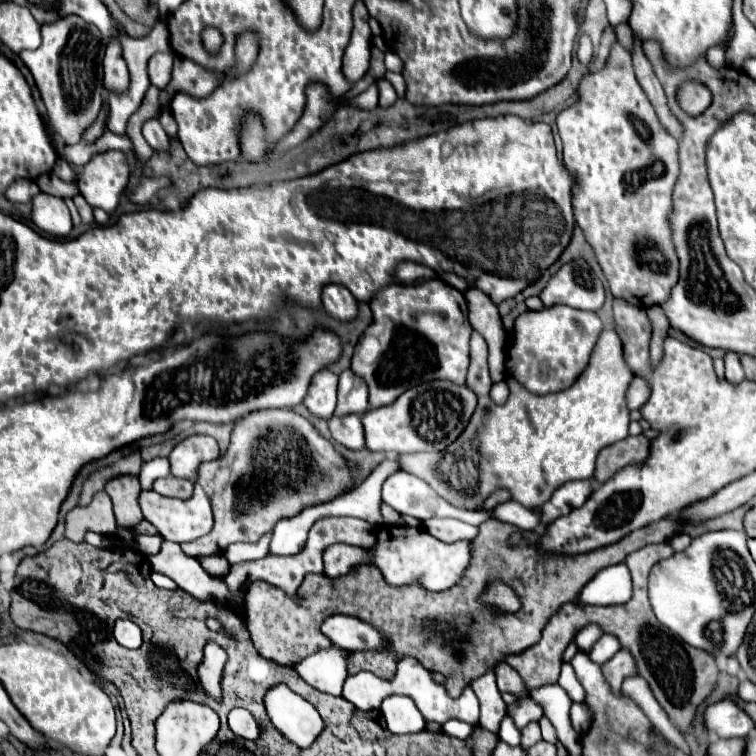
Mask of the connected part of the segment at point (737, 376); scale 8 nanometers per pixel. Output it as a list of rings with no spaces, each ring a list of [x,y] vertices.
[[[728,352],[724,356],[724,362],[726,362],[726,380],[728,382],[742,382],[744,380],[744,370],[738,362],[738,354]]]

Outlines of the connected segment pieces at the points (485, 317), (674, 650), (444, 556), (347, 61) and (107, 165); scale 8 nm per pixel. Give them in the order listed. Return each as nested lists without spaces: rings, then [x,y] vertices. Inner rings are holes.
[[[470,288],[466,294],[468,300],[468,318],[470,326],[486,340],[488,344],[488,368],[492,382],[500,382],[506,376],[506,330],[500,322],[498,306],[482,294],[478,288]]]
[[[668,542],[650,544],[650,546],[644,546],[636,552],[632,552],[626,558],[626,566],[632,572],[632,598],[626,604],[620,604],[620,606],[564,604],[546,624],[546,628],[542,632],[542,640],[538,644],[534,644],[532,648],[528,648],[522,654],[512,654],[510,658],[504,658],[504,662],[510,664],[522,676],[528,690],[544,686],[544,684],[554,684],[560,674],[562,652],[566,650],[566,646],[576,638],[576,634],[580,632],[582,626],[598,624],[602,628],[602,632],[616,636],[620,640],[620,646],[630,650],[630,654],[636,660],[636,668],[638,668],[636,674],[648,682],[654,698],[660,702],[660,706],[664,708],[664,712],[668,714],[672,724],[684,734],[690,732],[698,706],[712,694],[712,690],[716,686],[718,670],[716,670],[714,656],[676,640],[672,636],[672,632],[668,636],[668,628],[656,620],[656,616],[648,604],[648,596],[646,596],[648,570],[658,560],[670,558],[672,554],[674,554],[674,550],[668,546]]]
[[[382,526],[376,532],[378,542],[370,550],[374,554],[374,566],[378,566],[392,586],[402,586],[402,584],[412,584],[414,580],[420,580],[426,590],[448,590],[454,586],[468,562],[470,562],[470,542],[454,542],[454,544],[444,544],[430,536],[424,528],[400,528],[400,526]]]
[[[364,2],[354,4],[352,18],[354,18],[354,30],[352,30],[350,44],[344,52],[344,68],[342,70],[350,82],[358,82],[370,66],[370,48],[372,48],[372,32],[368,26],[370,14],[368,14]]]
[[[104,152],[92,156],[92,160],[82,168],[78,188],[92,208],[102,208],[106,214],[112,214],[128,184],[128,176],[130,168],[124,154]]]

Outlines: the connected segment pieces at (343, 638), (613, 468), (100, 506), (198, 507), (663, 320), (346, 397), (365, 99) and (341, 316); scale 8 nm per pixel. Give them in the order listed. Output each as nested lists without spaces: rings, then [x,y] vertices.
[[[334,614],[322,622],[320,630],[326,638],[330,638],[334,646],[348,652],[390,648],[390,642],[384,638],[382,632],[378,632],[376,626],[368,626],[354,616]]]
[[[644,434],[628,436],[616,444],[610,444],[598,454],[594,480],[602,484],[610,480],[624,466],[642,464],[648,458],[648,454],[650,454],[650,440]]]
[[[98,492],[86,508],[74,508],[66,516],[66,538],[72,542],[84,542],[86,532],[102,536],[116,534],[116,518],[112,512],[112,500],[106,492]]]
[[[199,484],[194,485],[194,492],[188,500],[174,500],[174,498],[166,498],[156,494],[154,490],[150,492],[142,492],[140,494],[140,508],[144,518],[154,524],[154,528],[158,530],[158,534],[164,540],[182,544],[182,542],[192,542],[200,536],[206,536],[212,530],[212,510],[210,510],[210,502],[204,494],[203,488]]]
[[[652,306],[646,310],[650,324],[652,324],[652,340],[650,340],[650,348],[654,350],[654,366],[658,366],[658,360],[662,360],[664,356],[664,336],[668,334],[668,318],[664,314],[664,310]]]
[[[346,370],[340,374],[338,382],[338,406],[336,416],[346,414],[362,414],[368,408],[368,388],[366,382],[356,376],[352,370]]]
[[[372,84],[366,92],[362,92],[360,96],[356,96],[352,102],[354,102],[358,108],[366,108],[366,110],[376,108],[376,106],[378,106],[378,86]]]
[[[342,284],[326,286],[326,290],[322,290],[322,304],[326,312],[336,320],[352,320],[358,312],[356,298]]]

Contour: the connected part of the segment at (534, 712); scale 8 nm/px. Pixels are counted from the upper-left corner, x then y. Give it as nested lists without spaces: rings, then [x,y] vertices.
[[[526,698],[526,700],[520,700],[520,702],[512,704],[512,706],[508,706],[506,714],[514,720],[514,726],[518,730],[522,730],[528,722],[542,718],[542,708],[532,698]]]

